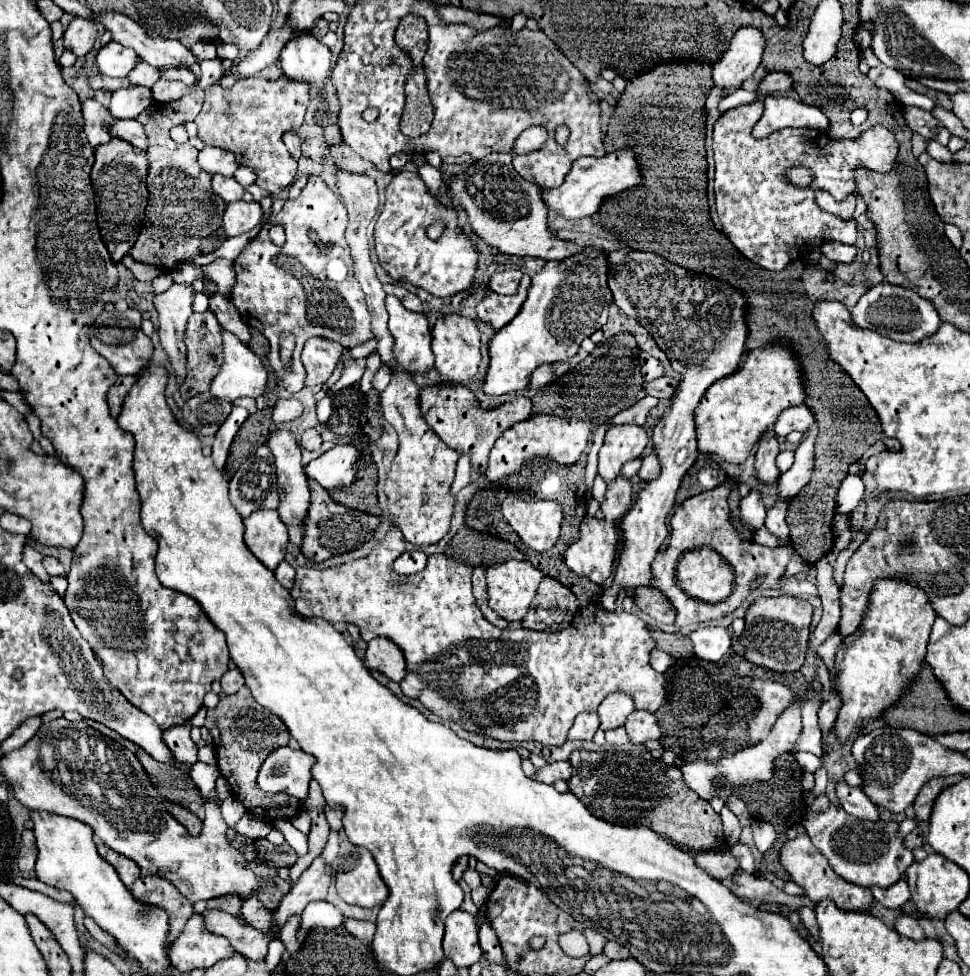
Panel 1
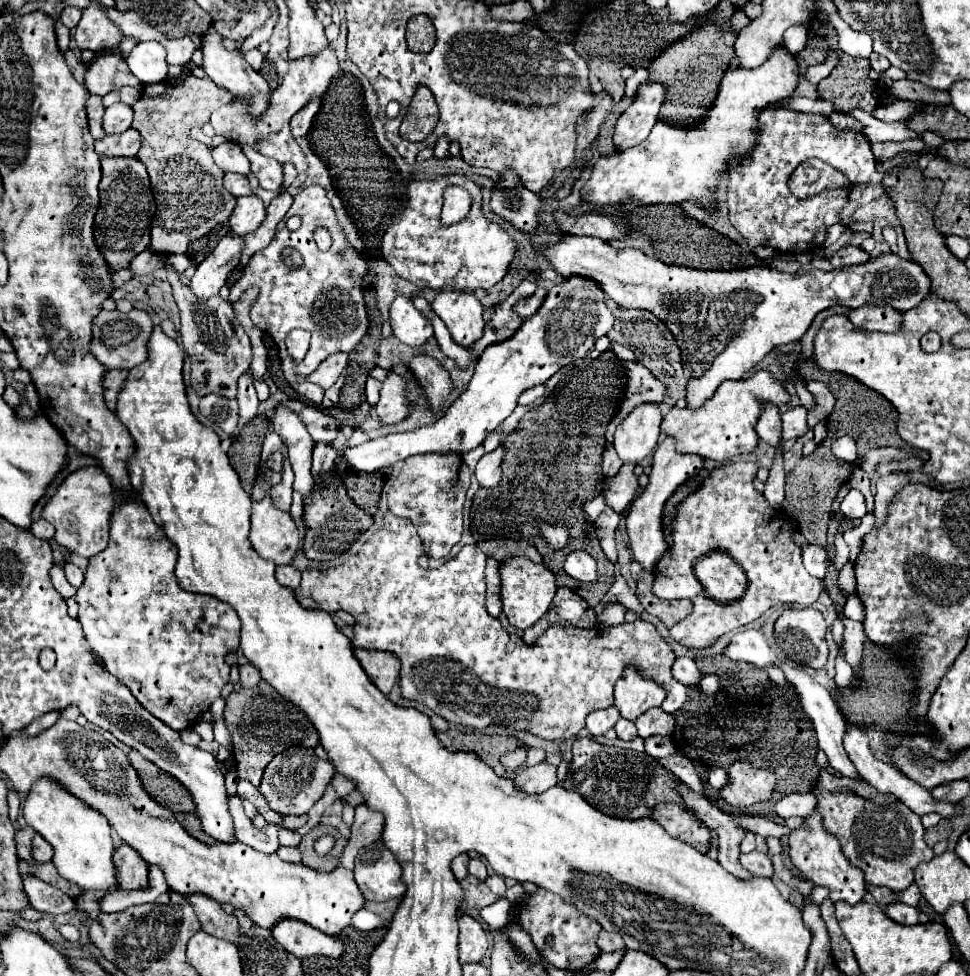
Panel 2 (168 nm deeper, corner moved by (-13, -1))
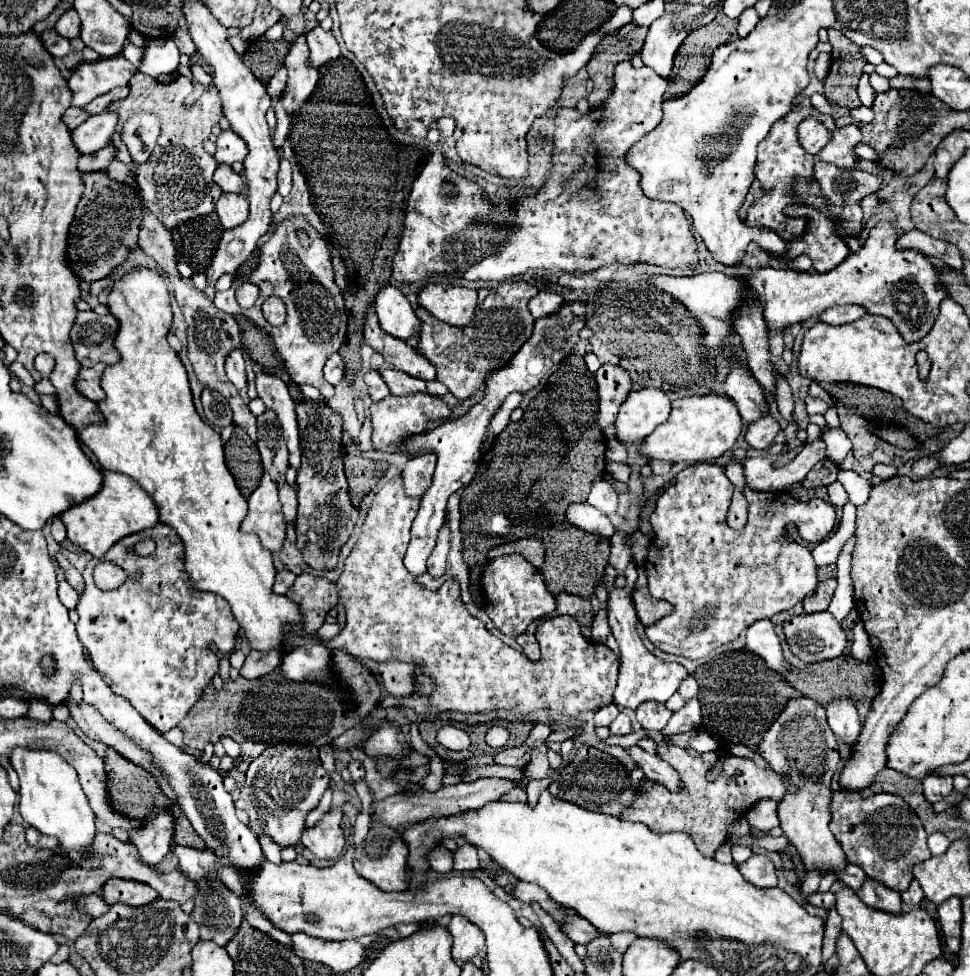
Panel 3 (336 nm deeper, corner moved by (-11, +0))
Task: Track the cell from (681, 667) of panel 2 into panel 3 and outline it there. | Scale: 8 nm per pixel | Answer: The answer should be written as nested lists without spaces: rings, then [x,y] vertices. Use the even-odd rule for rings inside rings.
[[[689,674],[689,676],[681,682],[681,686],[679,686],[679,694],[683,694],[685,700],[697,696],[697,690],[699,690],[699,684],[697,684],[697,680],[693,678],[693,674]]]

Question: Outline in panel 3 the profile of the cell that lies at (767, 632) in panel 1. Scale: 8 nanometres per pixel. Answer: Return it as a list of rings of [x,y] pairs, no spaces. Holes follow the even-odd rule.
[[[829,612],[789,616],[783,622],[783,632],[791,652],[805,664],[837,658],[847,646],[841,624]]]

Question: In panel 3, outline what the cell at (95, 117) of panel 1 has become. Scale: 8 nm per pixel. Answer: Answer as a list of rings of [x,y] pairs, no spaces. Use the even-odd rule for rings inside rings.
[[[71,106],[69,110],[65,110],[63,118],[65,118],[65,124],[67,124],[71,130],[75,130],[77,126],[81,126],[81,124],[89,118],[89,114],[87,114],[83,108],[75,108],[75,106]]]

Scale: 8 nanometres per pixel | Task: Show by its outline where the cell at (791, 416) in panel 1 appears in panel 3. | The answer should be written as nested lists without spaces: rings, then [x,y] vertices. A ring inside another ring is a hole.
[[[765,416],[753,424],[749,424],[749,430],[747,430],[747,442],[751,448],[757,448],[757,450],[765,450],[773,444],[775,436],[781,432],[781,426],[779,422],[773,418],[773,416]]]

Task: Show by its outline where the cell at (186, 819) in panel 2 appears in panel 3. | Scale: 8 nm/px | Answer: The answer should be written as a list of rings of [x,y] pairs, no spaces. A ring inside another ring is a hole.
[[[181,810],[173,812],[173,828],[175,828],[177,844],[191,846],[191,848],[205,848],[205,842],[195,834],[193,826],[189,824],[189,820],[185,818],[185,814]]]

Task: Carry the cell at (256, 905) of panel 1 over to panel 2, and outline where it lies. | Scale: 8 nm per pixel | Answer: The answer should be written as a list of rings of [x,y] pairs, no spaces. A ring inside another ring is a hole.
[[[283,919],[271,931],[273,931],[273,937],[277,939],[277,943],[281,943],[289,953],[297,955],[299,959],[313,957],[313,955],[341,959],[345,953],[341,939],[321,933],[321,931],[313,929],[311,925],[305,925],[303,921]]]

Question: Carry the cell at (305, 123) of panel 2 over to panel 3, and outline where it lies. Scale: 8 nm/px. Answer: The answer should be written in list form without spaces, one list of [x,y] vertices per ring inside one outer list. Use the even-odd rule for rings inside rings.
[[[295,38],[289,54],[285,56],[285,64],[289,68],[289,80],[281,102],[289,116],[293,116],[307,102],[307,98],[313,94],[317,86],[319,72],[307,66],[307,56],[309,56],[307,50],[309,48],[305,44],[305,38]]]

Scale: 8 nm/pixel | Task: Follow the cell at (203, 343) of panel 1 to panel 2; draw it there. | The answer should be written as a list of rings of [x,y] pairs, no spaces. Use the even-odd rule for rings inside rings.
[[[167,271],[167,279],[173,287],[173,297],[181,311],[181,339],[187,355],[191,357],[191,385],[199,397],[207,393],[221,393],[229,399],[237,395],[237,379],[251,363],[251,343],[239,325],[229,301],[219,295],[211,299],[199,299],[191,295],[191,289],[181,283],[177,271]]]

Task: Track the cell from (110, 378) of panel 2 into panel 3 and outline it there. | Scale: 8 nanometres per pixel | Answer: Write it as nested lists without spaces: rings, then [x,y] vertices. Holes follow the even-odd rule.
[[[97,364],[93,368],[81,370],[81,380],[79,380],[77,388],[81,390],[81,394],[85,394],[93,402],[101,402],[105,398],[105,392],[101,388],[101,376],[103,376],[105,368],[107,368],[107,364]]]

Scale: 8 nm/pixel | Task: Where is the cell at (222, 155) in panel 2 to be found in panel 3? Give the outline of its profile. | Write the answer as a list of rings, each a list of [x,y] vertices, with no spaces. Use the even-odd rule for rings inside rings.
[[[225,130],[219,134],[217,138],[217,152],[215,152],[215,160],[219,164],[235,164],[235,162],[243,162],[245,160],[245,142],[241,142],[241,138],[237,138],[237,134],[233,134],[233,130]]]

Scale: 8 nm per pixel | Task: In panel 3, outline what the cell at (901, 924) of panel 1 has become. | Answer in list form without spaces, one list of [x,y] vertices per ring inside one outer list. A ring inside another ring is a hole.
[[[867,880],[863,890],[857,892],[857,896],[875,910],[883,910],[883,912],[889,912],[889,914],[901,914],[903,912],[899,892],[885,888],[875,880]]]

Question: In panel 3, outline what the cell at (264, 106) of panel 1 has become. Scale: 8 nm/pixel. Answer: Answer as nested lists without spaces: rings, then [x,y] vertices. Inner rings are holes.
[[[321,26],[309,30],[307,34],[307,46],[309,46],[309,66],[321,68],[325,62],[339,58],[339,44],[331,32],[325,32]]]

